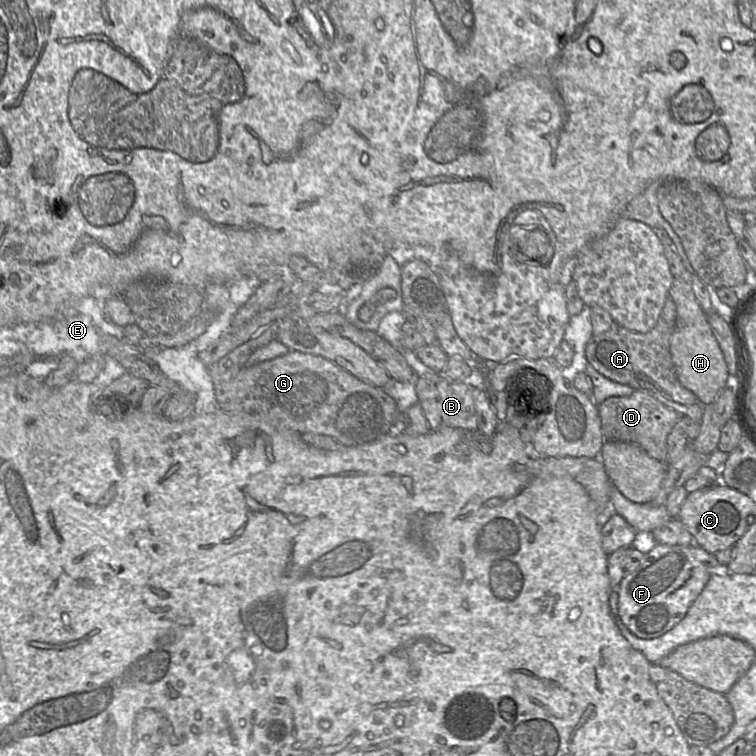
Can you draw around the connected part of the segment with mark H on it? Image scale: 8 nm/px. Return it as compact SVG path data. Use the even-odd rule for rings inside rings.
M675 277L668 296L676 306L675 327L670 338L670 354L676 376L682 386L698 398L700 404L711 404L728 379L723 353L712 334L707 315L695 299L691 284L682 277Z

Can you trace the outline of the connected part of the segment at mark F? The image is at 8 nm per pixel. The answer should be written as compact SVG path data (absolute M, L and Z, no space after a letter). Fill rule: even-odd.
M657 544L643 555L639 567L624 576L616 587L618 618L627 629L641 639L657 638L677 623L704 589L711 575L723 571L714 554L696 544Z

